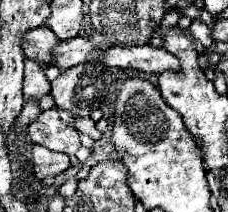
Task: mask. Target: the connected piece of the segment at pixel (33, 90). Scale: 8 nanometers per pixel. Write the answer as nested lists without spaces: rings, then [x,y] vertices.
[[[24,56],[24,64],[23,95],[25,95],[25,101],[39,101],[43,95],[49,93],[49,81],[43,73],[45,69],[26,56]]]

